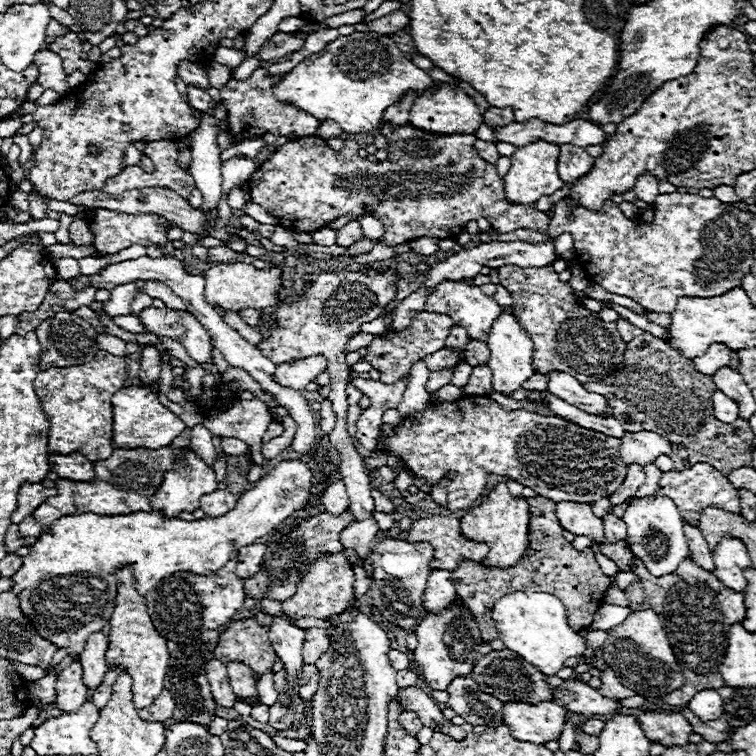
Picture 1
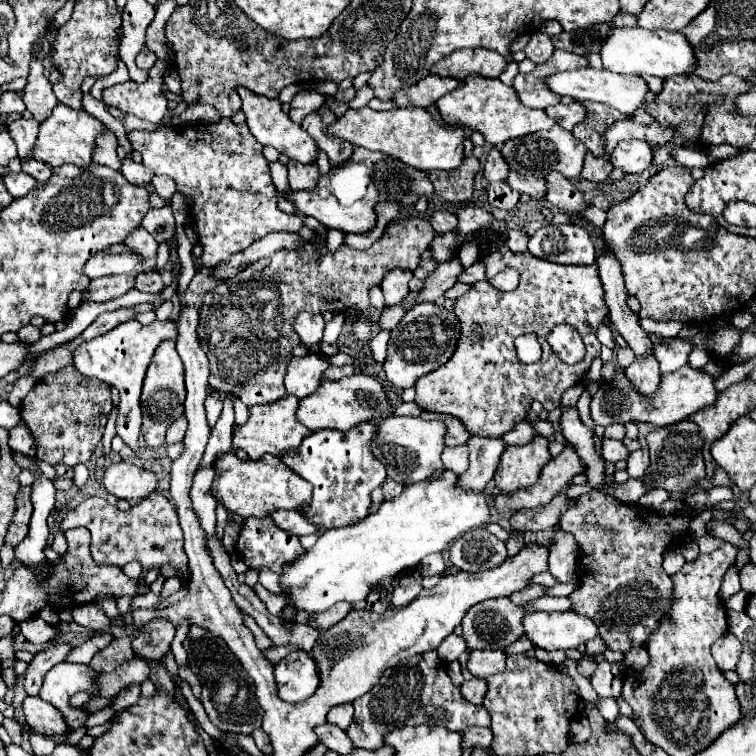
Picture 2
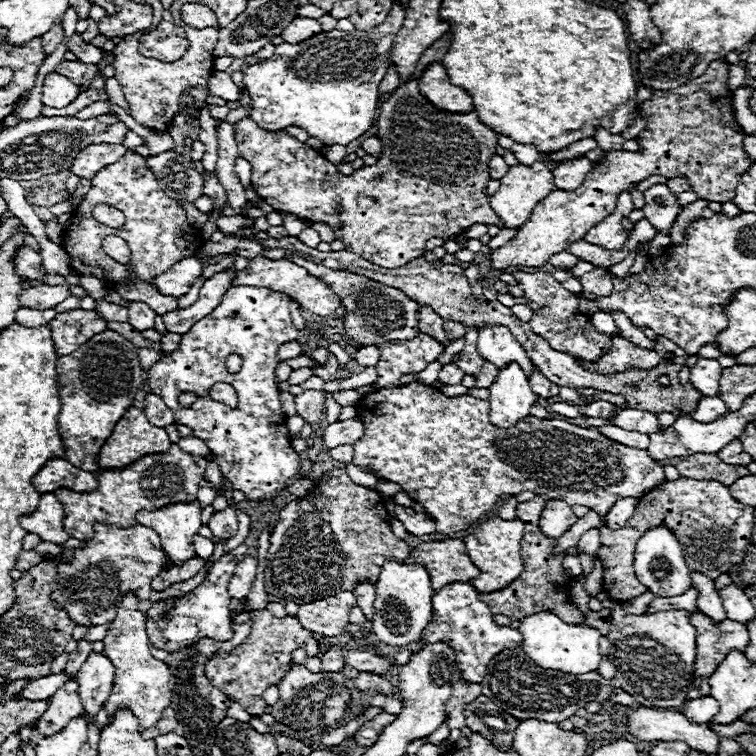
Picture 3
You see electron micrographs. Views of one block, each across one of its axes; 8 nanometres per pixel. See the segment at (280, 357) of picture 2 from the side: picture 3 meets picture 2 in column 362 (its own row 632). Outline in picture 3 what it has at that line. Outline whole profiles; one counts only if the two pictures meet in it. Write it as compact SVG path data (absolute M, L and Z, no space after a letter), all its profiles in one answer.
M268 610L252 612L250 618L252 618L250 636L232 652L210 658L206 662L206 676L230 700L242 704L242 708L248 714L262 716L266 708L262 694L270 684L278 686L292 660L292 650L304 646L308 656L316 656L318 642L312 638L312 632L306 632L306 628L302 628L302 624L296 618L276 618Z

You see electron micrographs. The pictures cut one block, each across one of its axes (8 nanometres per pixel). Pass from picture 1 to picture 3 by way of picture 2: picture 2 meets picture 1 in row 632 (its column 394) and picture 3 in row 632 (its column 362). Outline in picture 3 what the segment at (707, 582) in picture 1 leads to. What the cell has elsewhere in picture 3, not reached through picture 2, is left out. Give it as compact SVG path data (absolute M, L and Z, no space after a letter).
M692 610L690 620L692 620L692 624L694 624L696 644L698 644L698 648L696 648L698 656L696 656L696 664L694 664L694 684L692 684L690 692L688 692L688 698L694 698L694 696L708 696L708 694L710 694L708 678L712 676L712 672L714 672L714 670L720 666L720 662L726 658L726 652L730 652L730 650L734 650L734 648L738 648L738 650L746 648L750 636L748 636L748 628L746 628L744 624L740 624L740 622L736 622L736 620L730 620L730 618L726 618L726 620L722 620L722 622L714 622L714 620L710 620L706 614L702 614L702 612L698 612L698 610Z

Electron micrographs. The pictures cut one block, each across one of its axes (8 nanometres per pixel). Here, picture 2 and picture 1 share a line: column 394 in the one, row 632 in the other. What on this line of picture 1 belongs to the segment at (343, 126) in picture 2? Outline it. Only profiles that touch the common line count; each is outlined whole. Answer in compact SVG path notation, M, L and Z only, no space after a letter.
M122 566L114 572L118 580L118 594L116 594L116 606L110 618L110 632L108 632L108 648L106 648L106 662L112 664L124 664L124 670L132 676L132 692L134 692L134 706L146 708L150 706L158 694L164 690L164 676L168 670L168 658L170 652L166 648L166 640L156 632L152 618L146 610L144 596L138 594L134 588L132 572Z

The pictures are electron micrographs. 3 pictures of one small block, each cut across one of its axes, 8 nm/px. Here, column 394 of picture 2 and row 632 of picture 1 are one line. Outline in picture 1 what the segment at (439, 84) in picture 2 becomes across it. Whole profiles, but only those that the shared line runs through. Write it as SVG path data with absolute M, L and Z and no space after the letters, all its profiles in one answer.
M94 632L86 640L86 648L80 652L78 660L84 668L84 684L94 690L102 684L102 678L108 670L104 652L108 646L108 636L104 632Z

